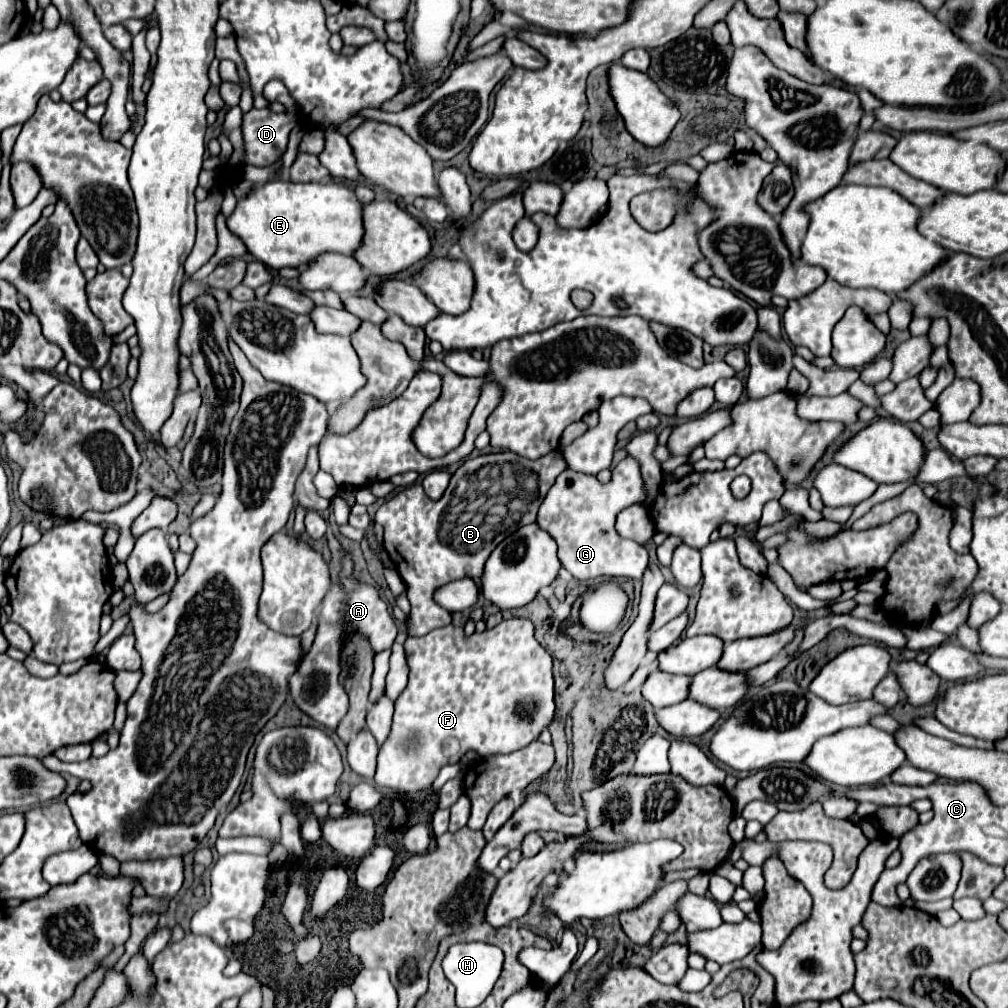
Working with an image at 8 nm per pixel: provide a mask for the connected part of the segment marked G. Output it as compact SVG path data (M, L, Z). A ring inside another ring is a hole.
M625 457L611 471L611 481L607 485L599 483L593 475L567 469L563 475L559 475L543 499L537 515L537 525L557 541L557 557L573 577L595 579L607 575L641 579L649 563L646 548L637 545L635 541L623 539L615 531L615 517L625 507L645 501L645 497L647 495L643 489L639 465L631 457Z

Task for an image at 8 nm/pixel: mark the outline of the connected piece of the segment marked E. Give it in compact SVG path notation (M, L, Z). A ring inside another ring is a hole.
M267 181L265 185L255 185L241 201L237 201L237 207L235 211L227 217L227 227L233 235L237 235L243 243L245 243L245 249L247 253L261 261L263 265L271 267L271 269L281 269L281 267L301 267L301 265L307 265L311 259L315 259L315 255L323 253L323 251L337 251L337 253L347 253L347 255L353 255L355 247L359 247L361 243L361 235L363 235L363 227L361 227L361 219L359 219L359 207L361 203L357 201L353 189L345 187L345 185L339 185L339 183L293 183L293 181Z

